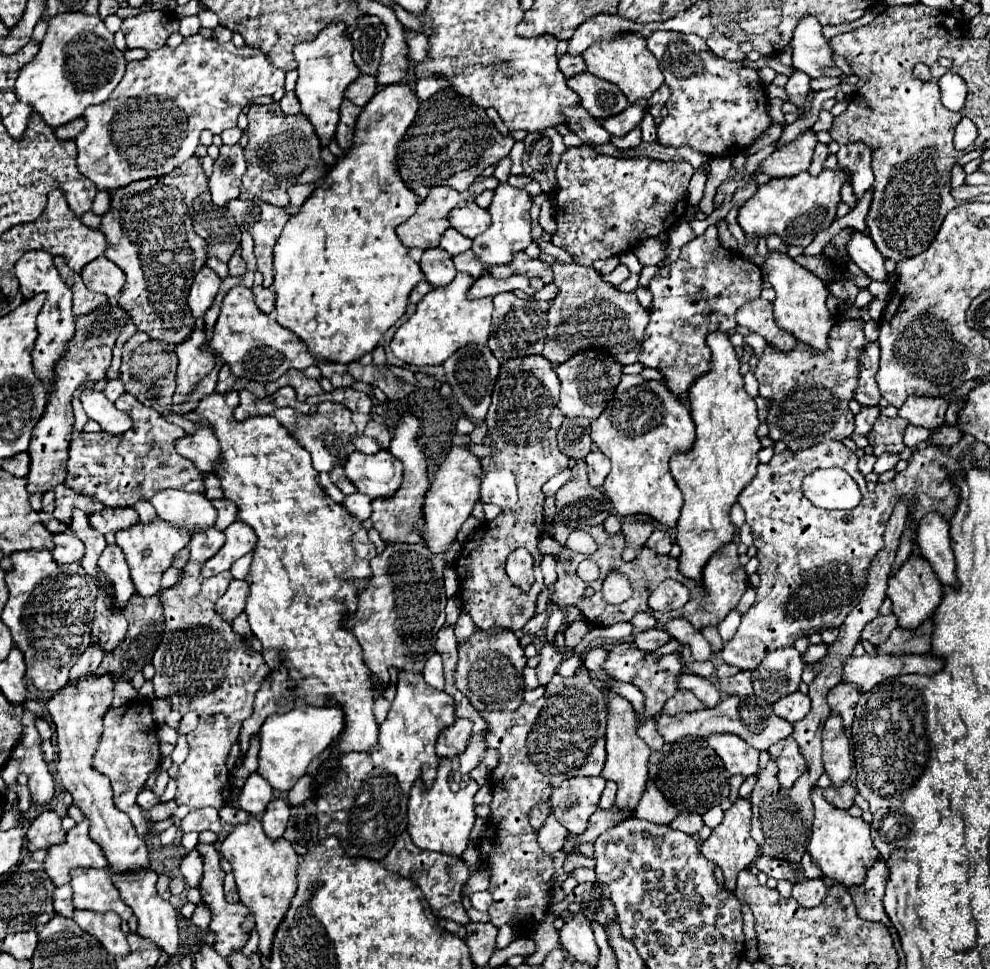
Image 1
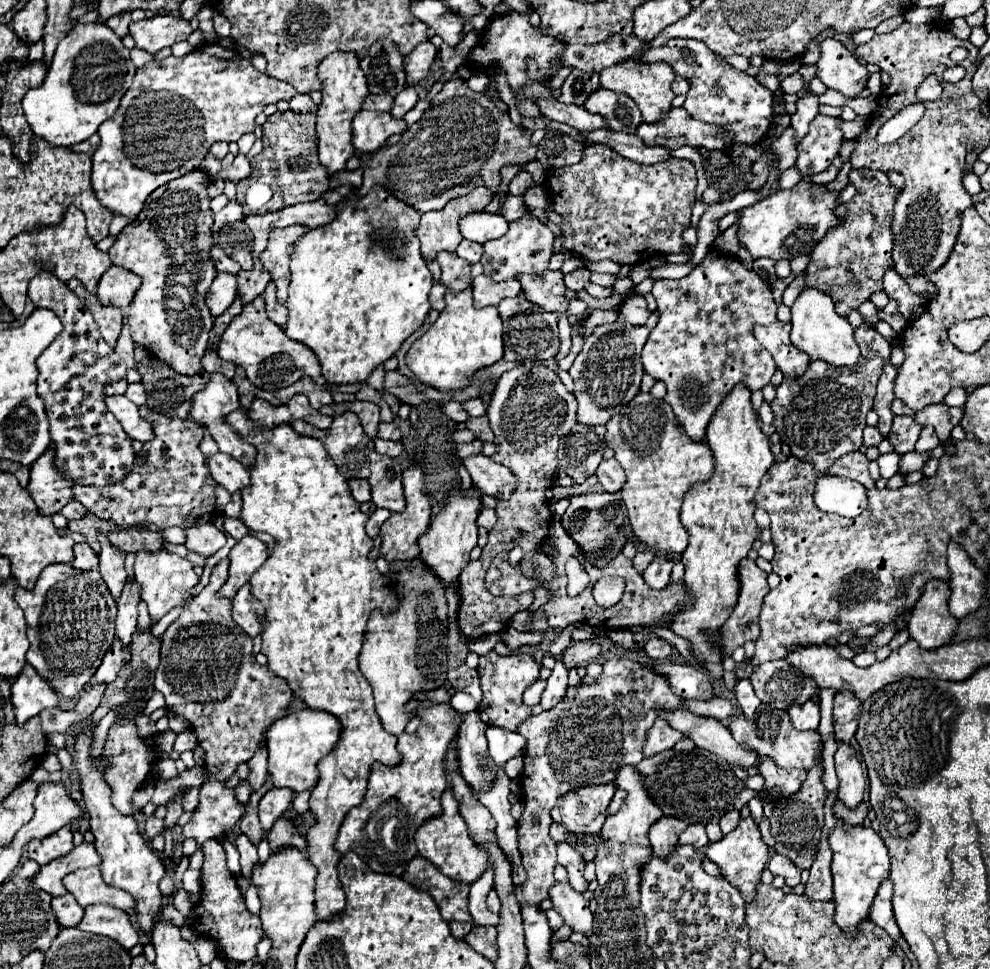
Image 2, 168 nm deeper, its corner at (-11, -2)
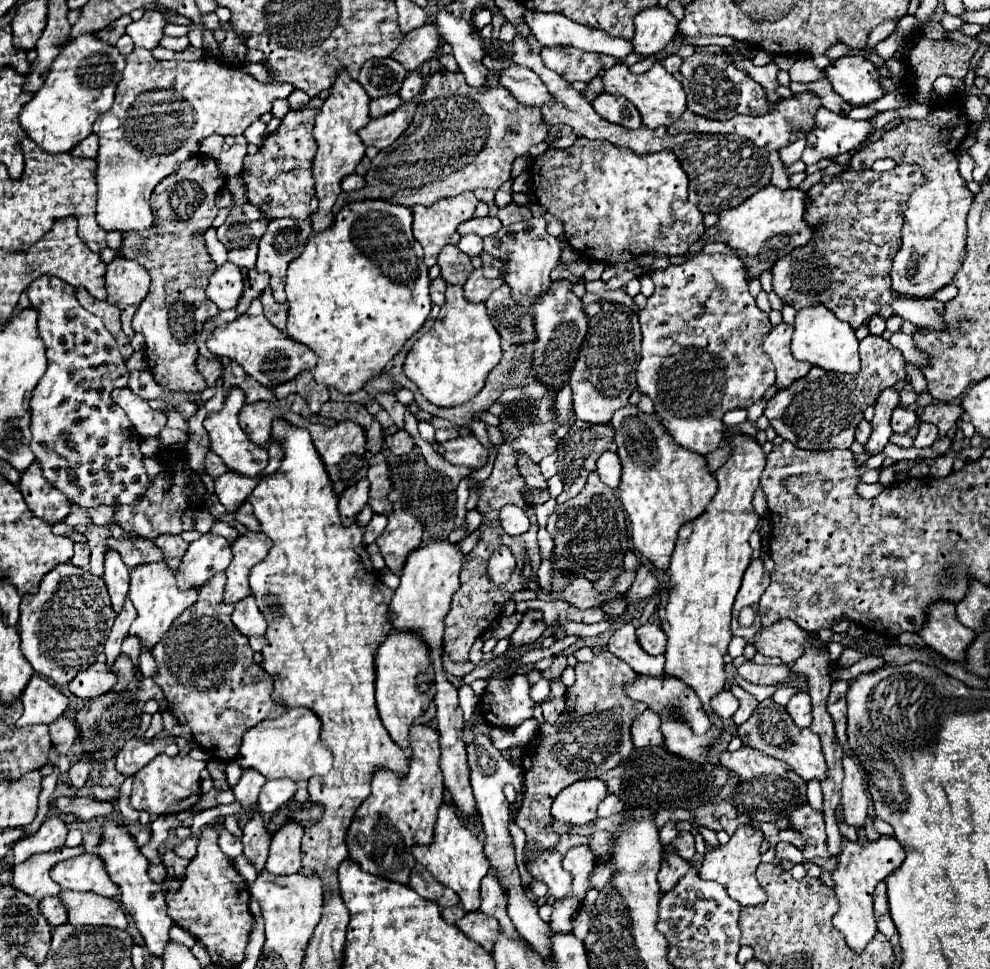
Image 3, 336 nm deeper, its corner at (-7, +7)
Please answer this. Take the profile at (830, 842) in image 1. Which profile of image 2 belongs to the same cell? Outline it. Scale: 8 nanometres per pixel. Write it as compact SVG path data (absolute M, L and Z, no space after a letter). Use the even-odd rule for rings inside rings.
M837 820L829 834L829 848L833 850L833 900L835 900L835 922L849 934L855 934L857 924L867 918L871 902L877 894L879 884L889 878L889 854L881 836L873 828L845 826Z

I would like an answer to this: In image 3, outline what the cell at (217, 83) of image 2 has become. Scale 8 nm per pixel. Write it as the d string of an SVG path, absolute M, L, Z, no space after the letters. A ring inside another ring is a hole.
M135 49L129 57L127 57L127 65L123 69L123 77L117 83L117 91L115 91L115 103L113 107L95 121L93 131L99 137L99 155L97 155L97 187L99 187L99 199L97 199L97 223L101 229L105 231L121 231L121 233L139 233L149 229L155 223L155 215L149 207L149 197L155 189L155 185L165 179L167 175L171 175L173 171L179 169L179 165L183 161L187 161L189 157L193 157L199 151L199 143L201 139L217 133L217 135L243 135L243 131L257 121L263 113L271 111L271 105L275 99L287 99L291 93L295 91L295 87L291 87L291 83L269 83L269 85L261 85L257 79L253 79L251 75L245 75L241 69L235 67L235 71L231 71L229 67L225 67L221 61L217 61L215 57L203 57L199 61L157 61L149 49Z

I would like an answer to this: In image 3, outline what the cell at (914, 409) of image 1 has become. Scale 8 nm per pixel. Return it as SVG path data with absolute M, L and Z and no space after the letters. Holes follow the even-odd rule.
M939 403L939 405L927 405L917 409L919 421L927 421L939 427L939 437L945 437L947 431L953 425L957 425L961 415L963 415L963 409L957 403Z

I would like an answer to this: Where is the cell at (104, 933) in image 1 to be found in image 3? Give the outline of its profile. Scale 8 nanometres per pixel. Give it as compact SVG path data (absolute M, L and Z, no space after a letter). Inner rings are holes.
M61 891L59 899L67 907L71 925L109 925L127 929L127 917L115 899L75 891Z

